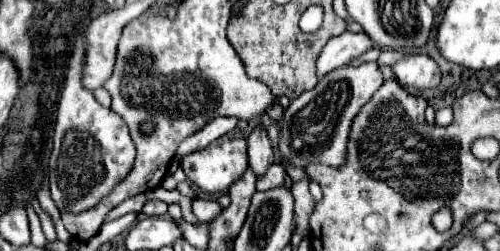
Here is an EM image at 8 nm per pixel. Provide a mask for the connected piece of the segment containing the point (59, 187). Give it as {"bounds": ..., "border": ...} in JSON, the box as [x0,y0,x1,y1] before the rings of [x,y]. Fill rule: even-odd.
{"bounds":[49,35,135,213],"border":[[[83,35],[77,39],[73,59],[69,65],[65,89],[59,101],[57,109],[57,123],[55,123],[55,137],[53,137],[53,151],[51,151],[51,161],[49,161],[49,189],[51,189],[51,199],[55,201],[57,209],[61,213],[81,213],[87,209],[93,209],[103,197],[107,197],[115,185],[127,177],[131,171],[131,165],[135,161],[135,143],[131,141],[129,129],[123,123],[123,119],[113,113],[111,109],[101,107],[93,93],[81,87],[81,63],[83,63],[83,49],[85,41]]]}

